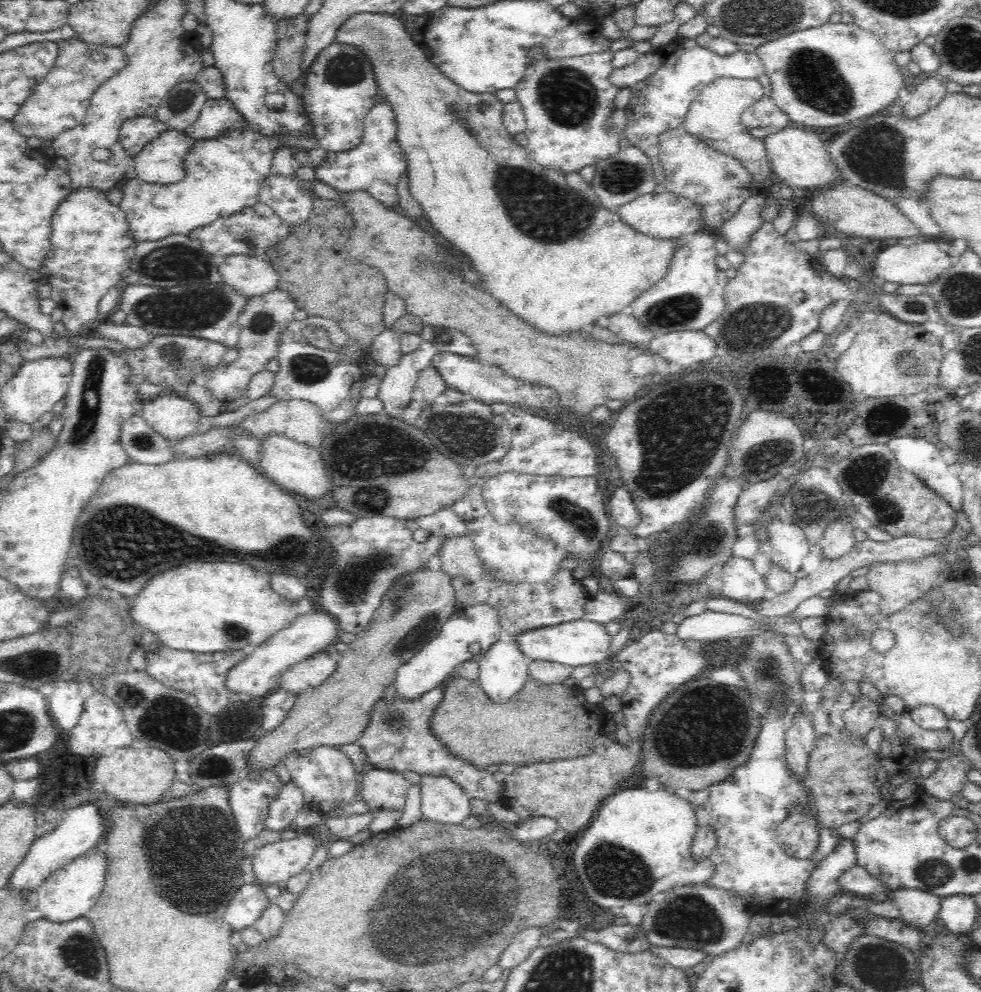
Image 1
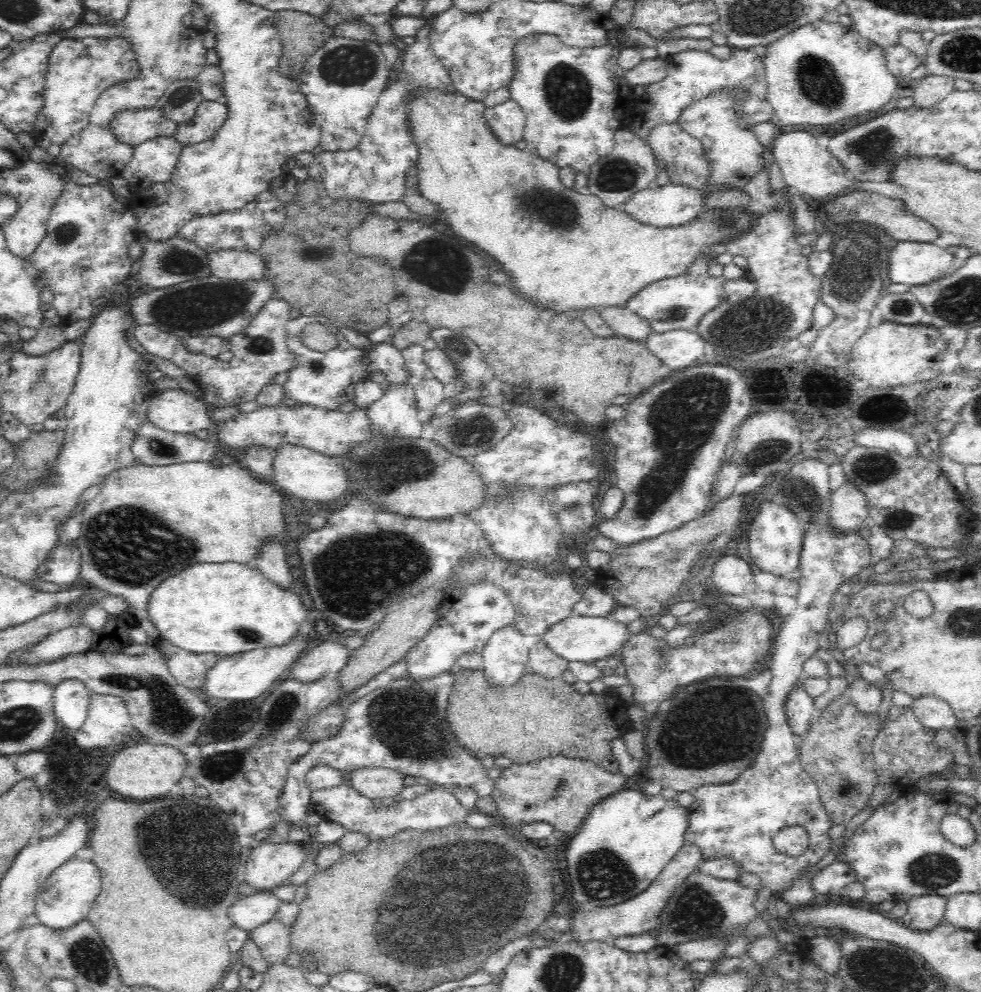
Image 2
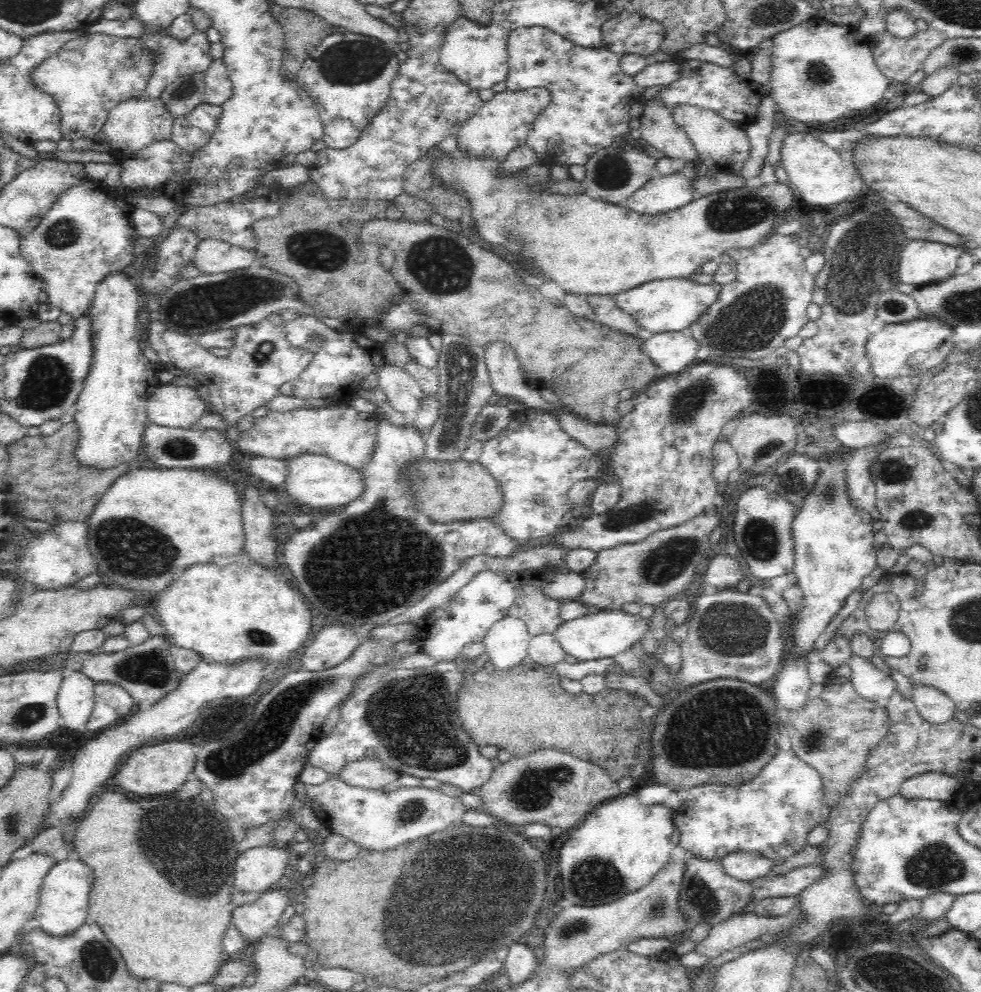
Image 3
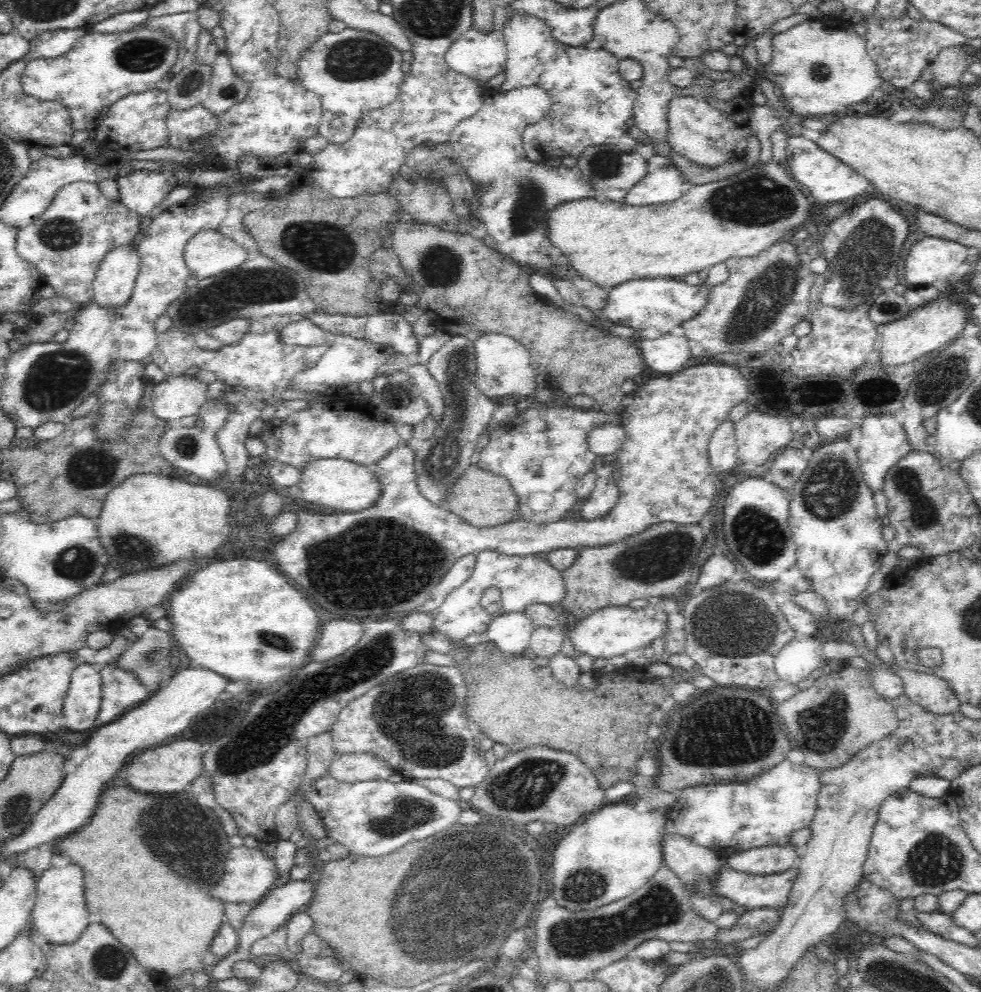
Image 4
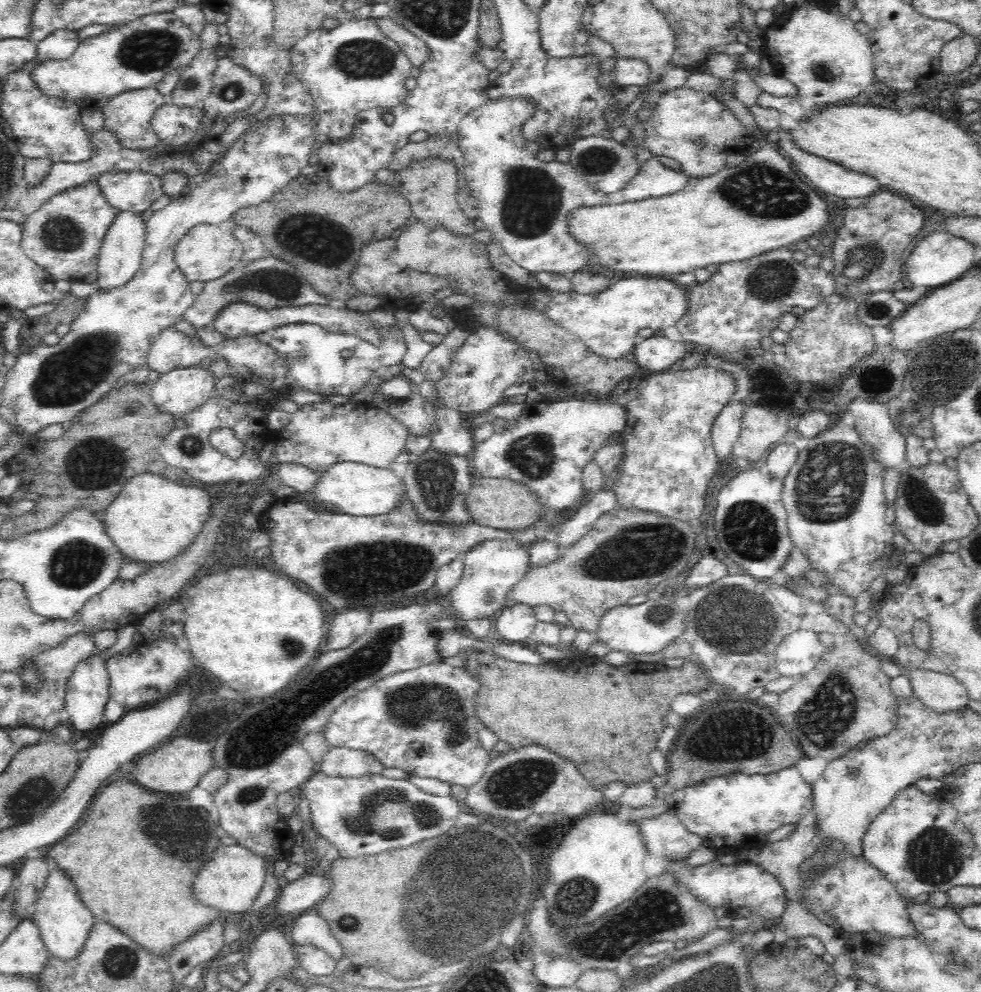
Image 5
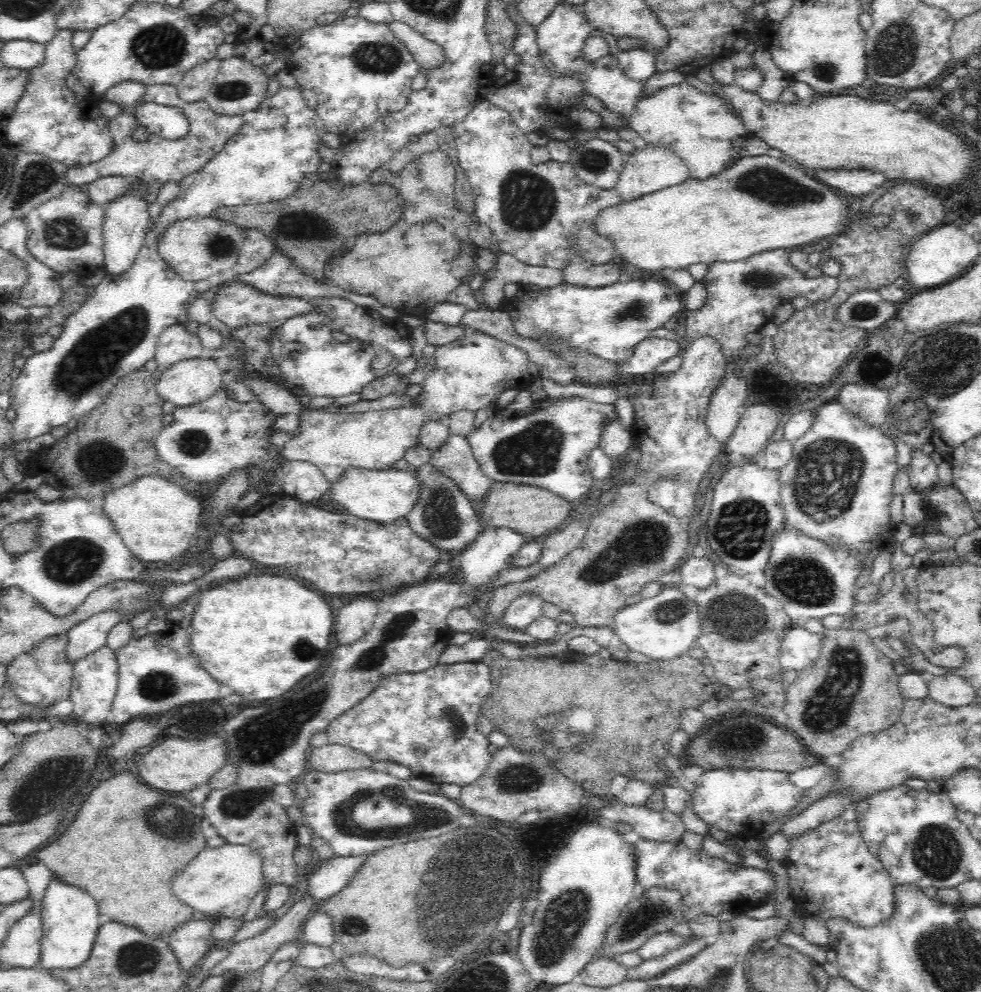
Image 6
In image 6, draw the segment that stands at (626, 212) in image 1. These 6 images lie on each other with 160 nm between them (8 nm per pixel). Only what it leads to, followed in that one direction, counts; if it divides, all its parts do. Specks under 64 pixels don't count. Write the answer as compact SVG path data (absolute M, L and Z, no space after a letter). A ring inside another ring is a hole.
M639 143L636 150L627 156L616 190L621 202L631 202L657 190L682 184L689 176L688 167L670 149Z

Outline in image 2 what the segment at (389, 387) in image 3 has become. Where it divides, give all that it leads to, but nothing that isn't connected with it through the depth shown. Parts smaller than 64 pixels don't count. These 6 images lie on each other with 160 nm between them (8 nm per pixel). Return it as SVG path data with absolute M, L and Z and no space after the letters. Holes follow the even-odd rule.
M390 340L372 344L368 352L370 366L373 370L381 370L391 384L404 382L408 378L401 350Z

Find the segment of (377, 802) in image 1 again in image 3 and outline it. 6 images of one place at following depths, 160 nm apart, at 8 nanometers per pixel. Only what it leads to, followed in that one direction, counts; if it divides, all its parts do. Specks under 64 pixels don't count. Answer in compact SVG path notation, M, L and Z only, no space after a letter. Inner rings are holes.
M374 758L357 760L339 772L339 778L346 784L370 790L387 790L396 787L399 777L394 769L384 766Z

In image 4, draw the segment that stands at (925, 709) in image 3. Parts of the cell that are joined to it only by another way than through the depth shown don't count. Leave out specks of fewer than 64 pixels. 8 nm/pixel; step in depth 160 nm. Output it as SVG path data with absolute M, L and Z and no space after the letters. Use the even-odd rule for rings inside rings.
M897 667L896 669L896 673L903 680L903 693L913 703L938 716L952 714L959 710L960 701L946 683L946 679L922 671Z

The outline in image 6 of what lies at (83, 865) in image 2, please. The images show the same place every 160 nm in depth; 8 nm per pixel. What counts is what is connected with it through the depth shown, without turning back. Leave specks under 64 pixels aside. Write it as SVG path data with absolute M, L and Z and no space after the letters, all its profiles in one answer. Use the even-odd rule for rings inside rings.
M53 878L42 897L40 918L43 938L41 941L40 968L73 969L89 958L97 938L100 921L97 903L85 891Z

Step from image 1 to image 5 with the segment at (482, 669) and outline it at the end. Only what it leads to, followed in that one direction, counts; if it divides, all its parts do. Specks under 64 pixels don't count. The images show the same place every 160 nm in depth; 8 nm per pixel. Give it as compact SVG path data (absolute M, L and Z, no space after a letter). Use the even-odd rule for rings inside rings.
M522 603L501 610L493 621L494 638L504 638L508 644L524 642L532 634L537 623L533 607Z

